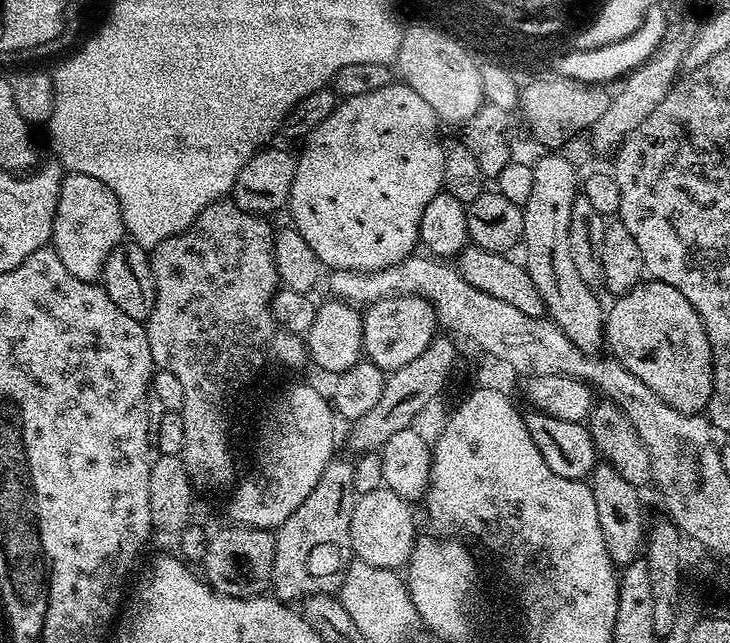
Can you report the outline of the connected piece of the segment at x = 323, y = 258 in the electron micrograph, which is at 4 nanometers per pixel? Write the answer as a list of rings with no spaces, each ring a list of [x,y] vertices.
[[[393,82],[382,86],[380,90],[370,90],[368,94],[358,94],[341,99],[335,110],[315,128],[303,141],[304,149],[296,156],[296,173],[294,174],[294,186],[290,186],[286,212],[292,215],[291,227],[297,228],[306,238],[310,250],[318,254],[321,265],[325,269],[335,270],[337,268],[350,269],[356,272],[377,272],[382,268],[389,268],[395,264],[401,264],[403,260],[417,251],[420,244],[420,223],[422,222],[422,210],[442,191],[444,186],[444,149],[440,144],[440,136],[436,133],[438,121],[434,110],[426,106],[426,102],[420,95],[414,94],[407,84]]]

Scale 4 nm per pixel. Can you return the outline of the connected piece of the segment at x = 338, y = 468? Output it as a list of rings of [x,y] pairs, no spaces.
[[[333,458],[322,470],[322,478],[318,478],[318,486],[310,490],[306,502],[282,522],[280,528],[275,529],[276,545],[274,546],[274,570],[272,571],[271,591],[275,599],[285,602],[303,601],[305,597],[322,595],[324,593],[339,593],[340,583],[344,581],[344,572],[352,563],[352,543],[350,542],[350,518],[356,505],[356,491],[354,490],[353,461]]]

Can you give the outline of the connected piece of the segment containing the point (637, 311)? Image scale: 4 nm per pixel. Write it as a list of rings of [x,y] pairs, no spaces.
[[[653,279],[613,300],[604,317],[607,351],[674,410],[703,413],[712,393],[712,347],[694,306],[674,286]]]

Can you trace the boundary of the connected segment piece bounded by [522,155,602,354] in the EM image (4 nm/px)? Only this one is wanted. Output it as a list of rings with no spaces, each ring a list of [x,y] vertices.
[[[540,156],[544,164],[536,160],[540,166],[540,172],[534,172],[534,190],[530,190],[530,198],[522,206],[524,209],[524,234],[522,237],[522,249],[524,248],[523,263],[526,265],[530,278],[534,278],[534,286],[538,288],[538,294],[542,294],[544,311],[547,319],[560,327],[583,352],[596,354],[601,351],[596,340],[592,340],[592,316],[584,316],[584,300],[580,300],[580,284],[564,284],[564,276],[560,276],[560,268],[556,268],[556,160],[547,160]]]

